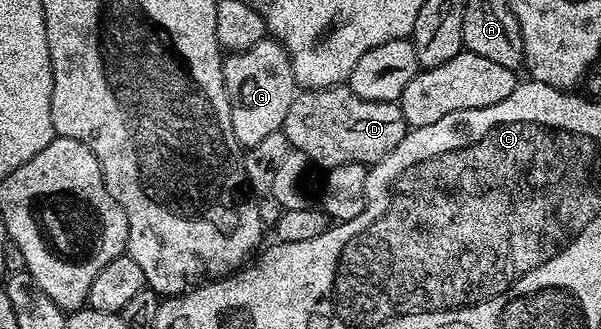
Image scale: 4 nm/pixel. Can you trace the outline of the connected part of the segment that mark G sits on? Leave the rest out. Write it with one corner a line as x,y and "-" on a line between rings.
264,37
249,49
230,52
223,60
223,80
231,106
233,133
240,147
252,147
262,138
269,137
269,133
283,130
285,113
289,113
289,105
293,105
297,84
291,60
278,39

